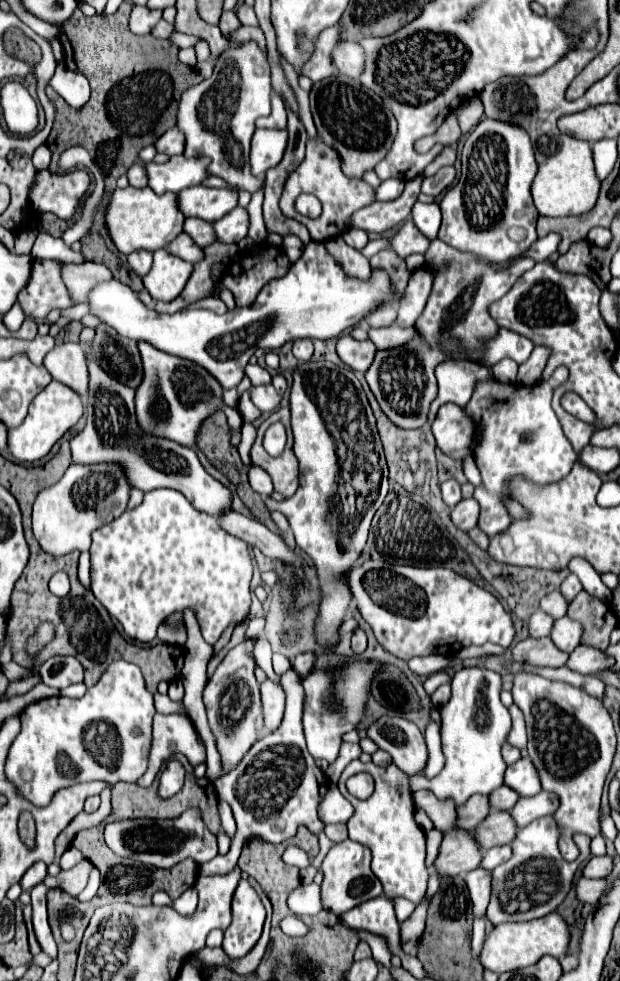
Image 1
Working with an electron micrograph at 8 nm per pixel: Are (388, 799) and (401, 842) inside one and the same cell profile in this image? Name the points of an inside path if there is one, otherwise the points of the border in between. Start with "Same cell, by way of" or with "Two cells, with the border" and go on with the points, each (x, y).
Same cell, by way of (390, 821)

